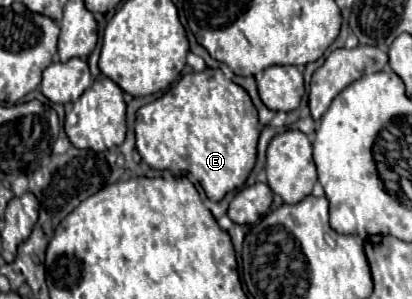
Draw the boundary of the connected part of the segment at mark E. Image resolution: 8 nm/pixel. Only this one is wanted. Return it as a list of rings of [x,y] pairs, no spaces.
[[[213,68],[185,74],[161,98],[141,106],[137,110],[137,122],[135,122],[137,152],[141,154],[141,158],[151,168],[170,169],[175,175],[186,173],[191,181],[199,182],[205,194],[215,202],[219,202],[227,192],[237,190],[245,184],[249,172],[255,166],[259,130],[261,130],[261,124],[257,120],[257,110],[249,94],[239,84],[225,78],[221,70],[213,70]]]

